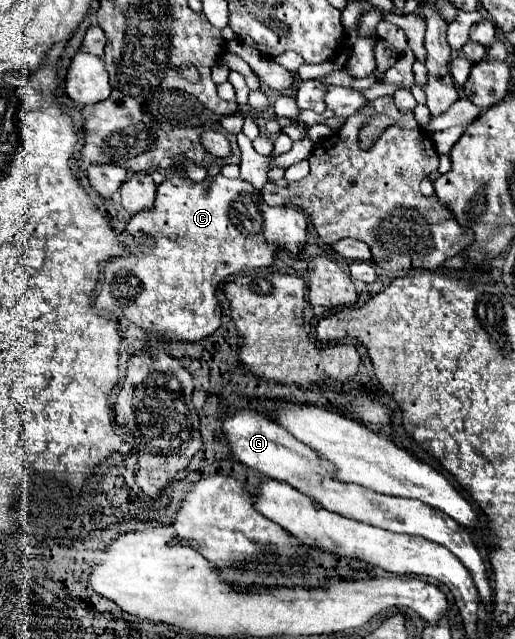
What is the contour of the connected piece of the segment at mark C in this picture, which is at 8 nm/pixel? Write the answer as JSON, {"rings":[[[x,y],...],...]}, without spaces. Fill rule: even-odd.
{"rings":[[[217,174],[201,184],[191,184],[185,176],[173,176],[157,188],[155,208],[135,214],[125,230],[137,240],[137,246],[105,264],[103,288],[95,306],[113,312],[117,318],[127,318],[149,334],[179,342],[197,342],[221,326],[221,306],[215,298],[217,286],[231,274],[270,267],[275,250],[287,250],[291,254],[301,252],[307,236],[307,218],[293,206],[267,206],[261,192],[239,178],[229,180]]]}

